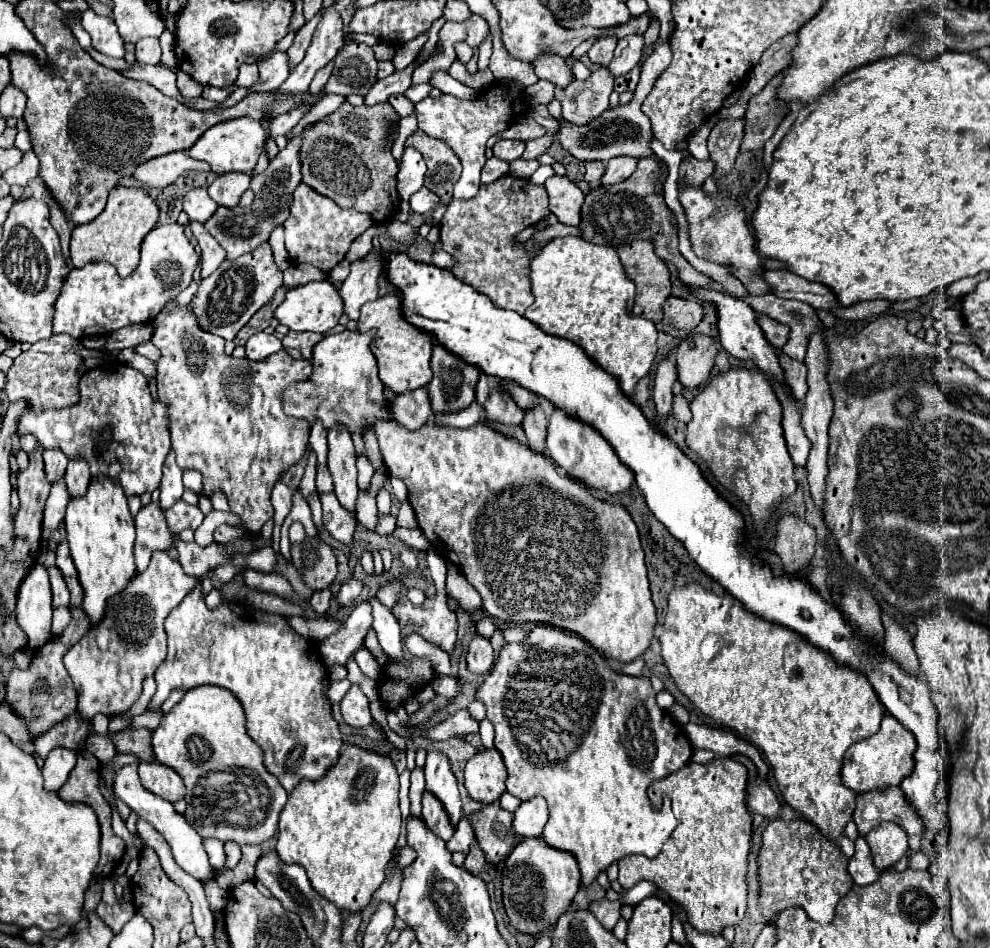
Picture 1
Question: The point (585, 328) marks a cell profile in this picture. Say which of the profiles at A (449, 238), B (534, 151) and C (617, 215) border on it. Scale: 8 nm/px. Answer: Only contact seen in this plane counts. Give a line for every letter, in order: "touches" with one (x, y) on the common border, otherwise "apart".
A: touches (529, 287)
B: apart
C: touches (597, 244)

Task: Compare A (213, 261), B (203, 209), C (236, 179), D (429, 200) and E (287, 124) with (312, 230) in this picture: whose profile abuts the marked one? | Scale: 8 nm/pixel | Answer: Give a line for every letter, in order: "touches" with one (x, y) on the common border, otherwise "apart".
A: apart
B: apart
C: apart
D: apart
E: apart

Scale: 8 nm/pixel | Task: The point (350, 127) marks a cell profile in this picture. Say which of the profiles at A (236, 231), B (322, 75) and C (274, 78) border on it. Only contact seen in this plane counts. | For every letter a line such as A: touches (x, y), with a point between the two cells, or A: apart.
A: touches (300, 159)
B: apart
C: apart

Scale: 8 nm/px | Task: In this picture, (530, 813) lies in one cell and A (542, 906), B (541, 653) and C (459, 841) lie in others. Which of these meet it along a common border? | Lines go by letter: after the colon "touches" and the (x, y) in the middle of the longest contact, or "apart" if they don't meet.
A: touches (530, 837)
B: touches (547, 807)
C: apart

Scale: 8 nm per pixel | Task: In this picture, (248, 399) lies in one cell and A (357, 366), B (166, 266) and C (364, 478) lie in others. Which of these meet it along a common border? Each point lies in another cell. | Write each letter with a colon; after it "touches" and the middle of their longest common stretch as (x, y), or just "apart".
A: touches (281, 397)
B: touches (162, 309)
C: apart

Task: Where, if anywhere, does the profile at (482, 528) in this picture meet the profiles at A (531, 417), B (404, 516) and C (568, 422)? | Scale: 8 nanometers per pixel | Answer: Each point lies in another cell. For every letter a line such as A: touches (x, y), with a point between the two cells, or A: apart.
A: touches (533, 450)
B: touches (413, 512)
C: touches (584, 485)

